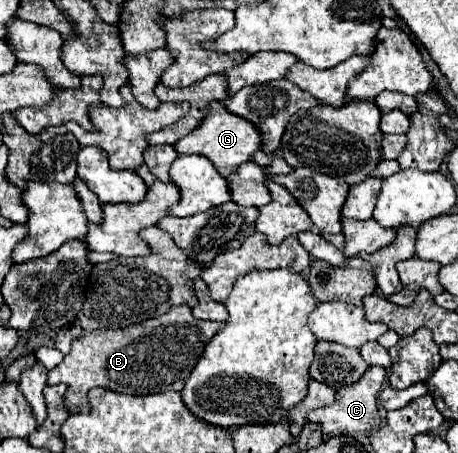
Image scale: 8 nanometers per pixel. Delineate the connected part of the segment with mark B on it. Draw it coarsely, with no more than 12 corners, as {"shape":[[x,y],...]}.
{"shape":[[188,306],[96,330],[48,372],[66,396],[178,392],[222,322]]}

